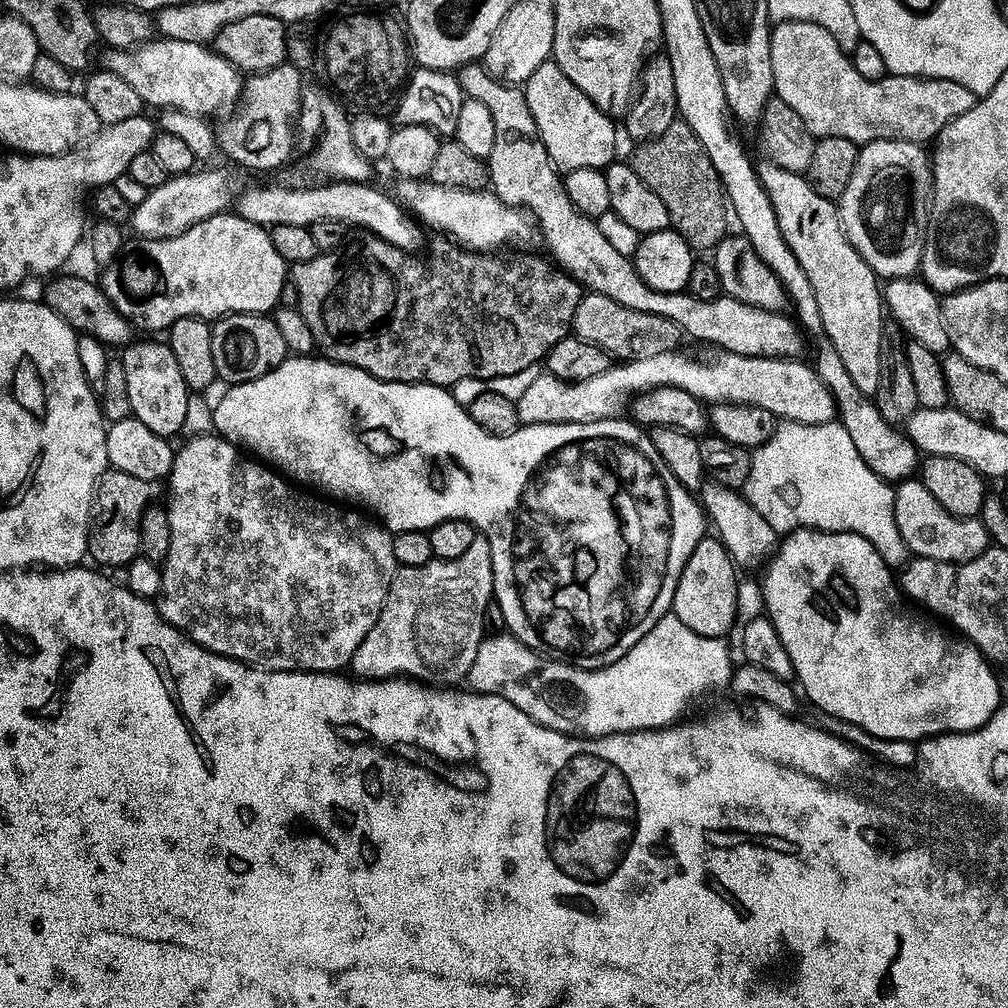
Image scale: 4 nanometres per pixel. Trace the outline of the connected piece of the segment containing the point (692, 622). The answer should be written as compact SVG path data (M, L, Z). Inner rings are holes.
M705 537L690 556L682 578L679 579L678 590L675 591L672 614L677 623L702 637L716 639L727 637L726 634L736 622L740 604L736 572L738 573L735 561L725 545L717 537Z

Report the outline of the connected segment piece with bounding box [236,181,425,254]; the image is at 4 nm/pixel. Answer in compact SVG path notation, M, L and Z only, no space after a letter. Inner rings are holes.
M337 181L328 185L304 190L282 186L252 188L241 201L237 201L236 212L248 222L267 228L290 226L309 229L320 222L339 222L346 226L352 224L403 252L419 253L424 244L425 229L391 195L386 196L370 184Z

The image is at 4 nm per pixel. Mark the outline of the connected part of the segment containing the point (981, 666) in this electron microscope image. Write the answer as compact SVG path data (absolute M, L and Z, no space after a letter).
M799 527L799 528L797 528L797 529L796 529L796 531L794 531L794 532L789 532L789 533L787 533L787 536L786 536L786 539L785 539L785 540L788 540L788 541L786 541L786 542L785 542L785 544L784 544L784 541L783 541L783 543L781 543L781 544L780 544L780 545L779 545L779 548L778 548L778 551L777 551L777 552L776 552L776 553L775 553L775 555L773 555L773 556L772 556L772 557L771 557L771 560L770 560L770 563L769 563L769 564L768 564L768 565L767 565L767 568L768 568L768 567L769 567L769 568L768 568L768 573L766 573L766 574L765 574L765 576L764 576L764 604L765 604L765 606L766 606L766 607L768 607L768 611L766 611L766 616L767 616L767 617L768 617L768 619L769 619L769 620L771 620L771 621L772 621L772 624L773 624L773 626L774 626L774 627L776 627L776 628L777 628L777 632L778 632L778 636L779 636L779 638L781 638L781 642L782 642L782 645L783 645L783 646L784 646L784 647L785 647L785 650L786 650L786 654L788 654L788 655L789 655L789 662L790 662L790 663L792 663L792 664L793 664L793 670L794 670L794 672L795 672L795 679L796 679L796 680L797 680L797 681L798 681L798 684L799 684L799 682L800 682L800 684L801 684L801 685L800 685L800 684L799 684L799 687L800 687L800 688L801 688L801 689L802 689L802 692L803 692L803 688L802 688L802 687L804 687L804 692L805 692L805 694L806 694L806 695L808 695L808 700L809 700L809 702L810 702L810 703L812 703L812 704L813 704L813 706L814 706L814 707L816 707L816 708L821 708L821 710L822 710L822 711L824 711L824 712L822 712L822 713L823 713L823 715L824 715L824 716L825 716L825 717L832 717L832 718L834 718L834 719L838 719L838 720L841 720L841 721L842 721L842 722L844 722L844 723L848 723L848 724L852 724L852 725L854 725L854 727L856 727L856 728L860 728L860 729L861 729L861 730L862 730L862 731L864 731L864 732L868 732L868 733L870 733L870 735L872 735L872 736L877 736L877 737L878 737L878 738L882 738L882 739L883 739L883 740L884 740L884 741L885 741L885 742L891 742L891 741L894 741L894 740L911 740L911 741L913 741L913 742L923 742L923 741L925 741L925 740L930 740L930 739L933 739L933 738L935 738L935 737L938 737L938 736L951 736L951 735L953 735L953 734L955 734L955 733L957 733L957 732L977 732L977 730L978 730L978 729L980 729L980 728L981 728L981 727L982 727L982 726L986 726L986 722L990 722L990 718L994 718L994 714L995 714L995 713L996 713L996 712L997 712L997 710L999 710L999 709L1000 709L1000 708L1001 708L1001 706L1002 706L1002 700L1000 700L1000 680L999 680L999 678L998 678L998 677L996 677L996 672L997 672L997 669L996 669L996 668L995 668L995 667L993 667L993 665L992 665L992 664L991 664L991 663L990 663L990 661L989 661L989 660L987 660L987 658L986 658L986 657L985 657L985 656L983 656L983 654L981 654L981 652L979 652L979 651L978 651L978 649L977 649L977 648L976 648L976 647L974 647L974 645L972 645L972 644L969 644L969 643L968 643L968 641L967 641L967 640L965 640L965 639L963 639L963 638L955 638L955 639L956 639L956 640L951 640L951 638L950 638L950 637L948 637L948 636L947 636L947 634L946 634L946 633L944 633L944 632L943 632L943 630L944 630L944 631L945 631L945 629L944 629L944 628L943 628L943 627L940 627L940 628L941 628L941 629L940 629L940 628L935 628L935 626L934 626L934 625L932 625L932 624L927 624L927 622L926 622L926 621L924 621L924 620L919 620L919 618L918 618L918 617L916 617L916 616L911 616L911 614L910 614L910 613L908 613L908 612L907 612L907 610L906 610L906 609L904 609L904 604L905 604L905 601L904 601L904 600L903 600L903 599L902 599L902 589L901 589L901 587L900 587L900 585L899 585L899 583L898 583L898 580L897 580L897 577L896 577L896 576L895 576L895 575L894 575L894 576L893 576L893 577L892 577L892 572L893 572L893 569L892 569L892 568L891 568L891 567L890 567L890 565L889 565L889 564L887 564L887 562L885 562L885 561L884 561L884 559L883 559L883 558L882 558L882 554L878 554L878 550L877 550L877 549L876 549L876 547L874 547L874 546L873 546L873 544L871 544L871 543L870 543L870 542L869 542L869 541L868 541L868 540L867 540L867 539L866 539L866 538L862 538L862 537L861 537L861 536L859 536L859 535L858 535L858 534L854 534L854 533L853 533L853 532L818 532L818 531L815 531L815 530L813 530L813 529L811 529L811 528L801 528L801 527Z

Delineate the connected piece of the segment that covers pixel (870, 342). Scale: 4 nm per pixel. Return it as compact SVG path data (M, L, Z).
M764 162L759 165L758 173L773 203L782 236L814 288L824 323L823 335L837 350L858 390L864 396L875 397L878 382L882 382L880 371L886 323L881 281L862 254L854 250L844 232L840 209L833 201L822 198L799 172L787 172L777 164Z

